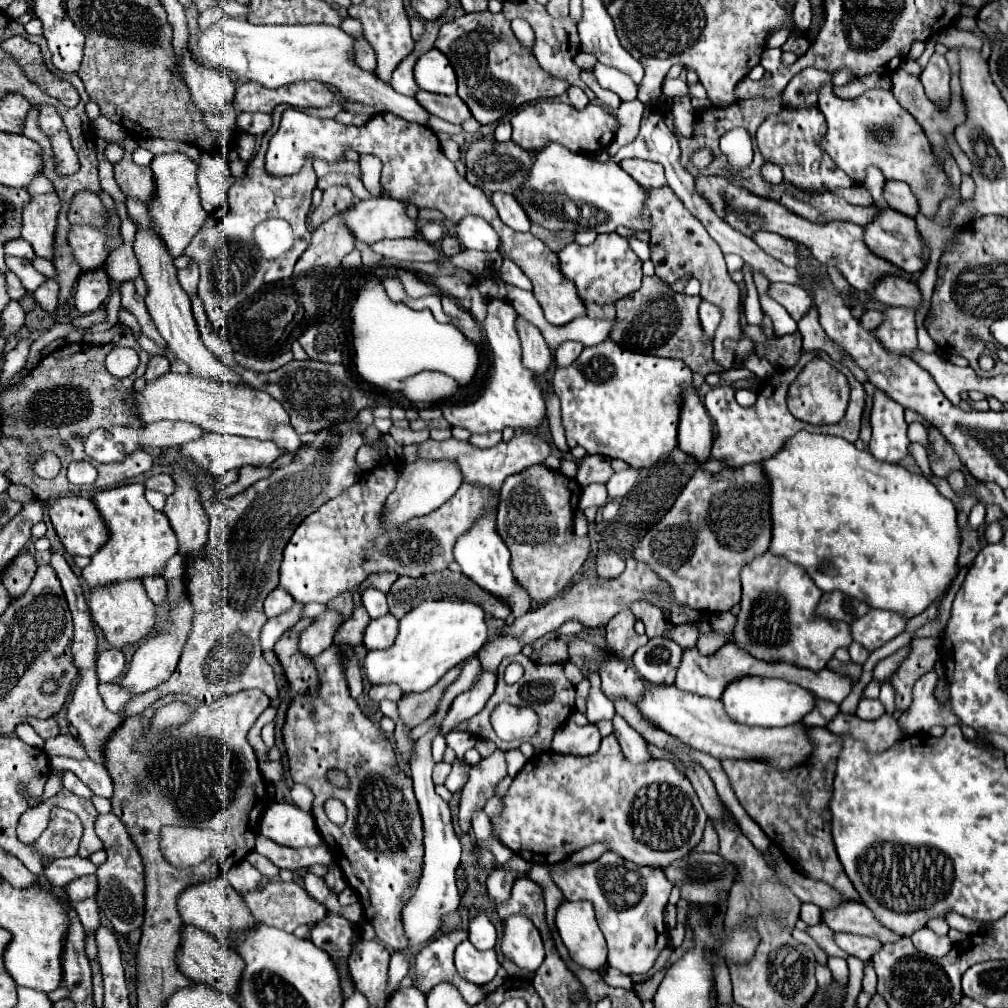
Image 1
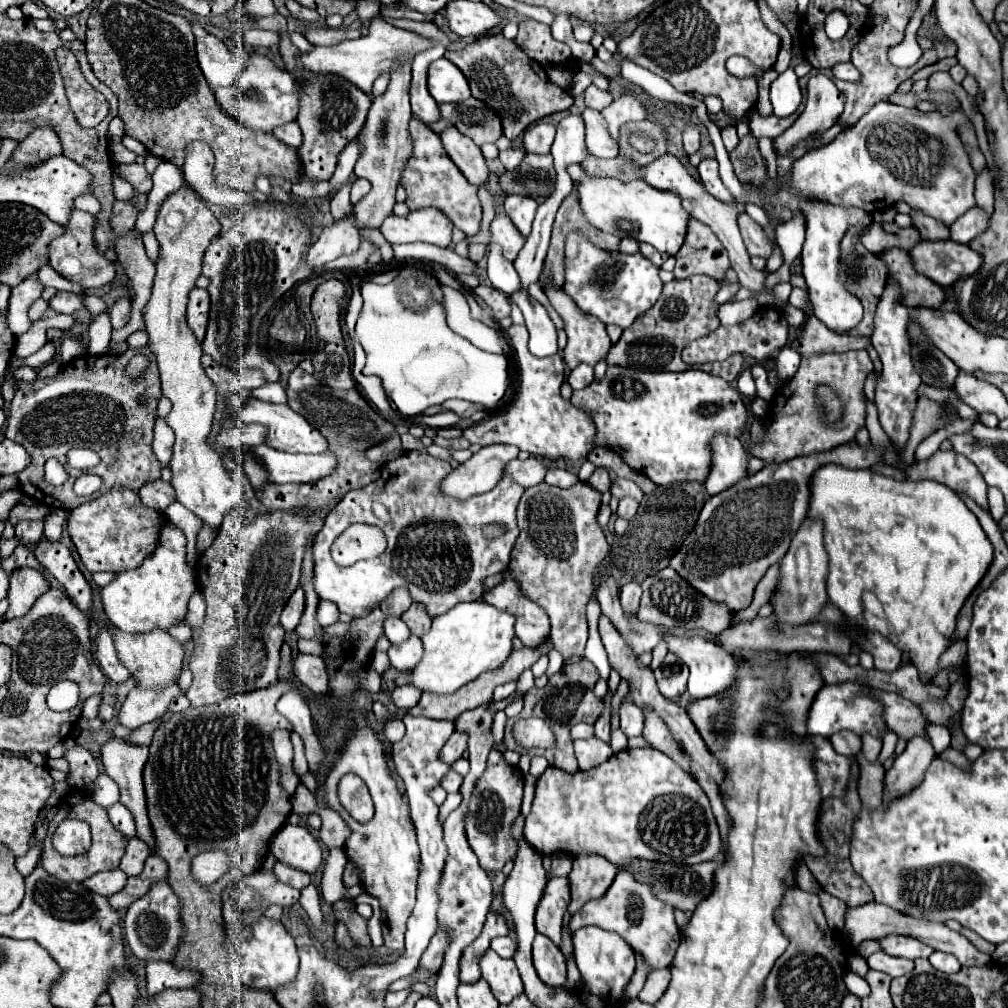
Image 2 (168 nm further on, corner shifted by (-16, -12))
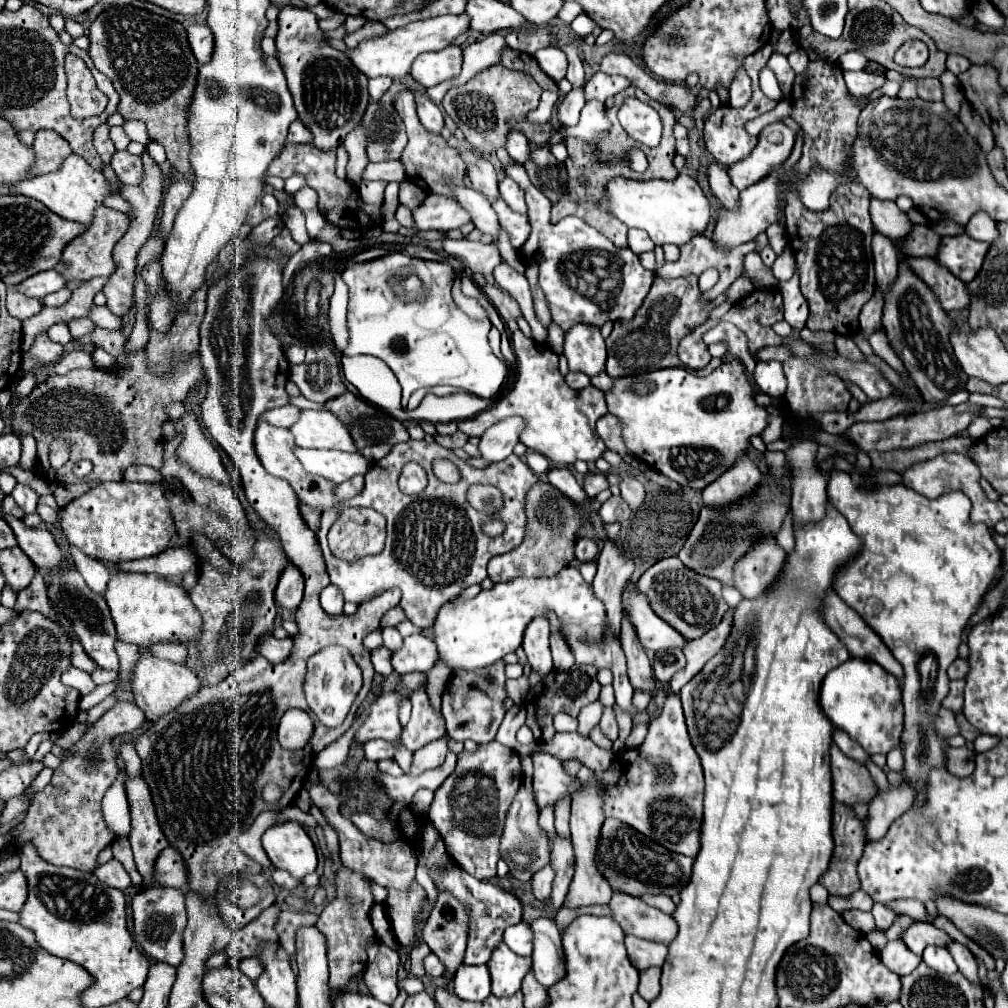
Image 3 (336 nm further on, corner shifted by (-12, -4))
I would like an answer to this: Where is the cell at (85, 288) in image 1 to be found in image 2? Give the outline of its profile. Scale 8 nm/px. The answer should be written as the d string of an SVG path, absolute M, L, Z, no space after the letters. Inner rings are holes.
M102 311L94 317L90 329L90 343L88 343L88 349L92 355L100 355L100 353L106 353L106 347L110 343L110 335L112 335L112 325L110 325L110 315L108 311Z

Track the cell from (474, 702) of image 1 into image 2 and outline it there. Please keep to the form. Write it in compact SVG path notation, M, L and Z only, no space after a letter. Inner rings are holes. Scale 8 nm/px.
M454 731L450 735L450 739L446 741L444 749L440 751L440 755L444 757L444 761L448 763L454 763L456 759L460 759L464 755L464 751L468 749L468 733L462 733L462 731Z

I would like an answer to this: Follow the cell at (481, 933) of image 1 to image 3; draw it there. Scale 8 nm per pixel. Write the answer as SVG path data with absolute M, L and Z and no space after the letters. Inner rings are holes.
M528 923L508 927L504 931L504 943L518 955L528 957L532 953L532 929Z

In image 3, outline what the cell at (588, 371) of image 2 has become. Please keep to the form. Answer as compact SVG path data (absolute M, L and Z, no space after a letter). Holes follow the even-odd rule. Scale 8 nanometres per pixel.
M570 371L566 375L566 383L572 387L572 389L586 389L590 387L590 377L584 377L584 373L574 373Z

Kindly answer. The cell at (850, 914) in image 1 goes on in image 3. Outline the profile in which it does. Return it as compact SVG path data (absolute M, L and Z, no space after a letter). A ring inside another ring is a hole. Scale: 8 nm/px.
M916 921L912 927L908 927L902 935L902 939L906 941L908 949L916 955L922 955L922 951L928 945L940 945L946 947L950 945L954 939L950 935L946 935L942 929L936 929L932 923L920 923Z

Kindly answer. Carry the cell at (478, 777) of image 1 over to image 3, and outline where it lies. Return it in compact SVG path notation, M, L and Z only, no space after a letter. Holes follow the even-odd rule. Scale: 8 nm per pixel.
M490 741L488 745L478 745L476 751L468 753L462 751L458 755L458 765L454 773L436 789L434 801L428 811L428 819L436 825L440 835L444 837L446 849L450 857L472 877L486 881L496 875L496 863L500 859L498 843L500 843L500 833L504 829L504 817L508 813L508 805L512 803L512 797L516 795L516 789L522 783L522 767L520 767L520 757L514 749L500 745L498 741Z

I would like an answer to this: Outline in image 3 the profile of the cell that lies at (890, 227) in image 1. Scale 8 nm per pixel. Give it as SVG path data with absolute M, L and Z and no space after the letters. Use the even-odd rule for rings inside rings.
M956 235L956 237L946 237L940 245L938 253L938 263L948 267L958 279L964 283L970 283L972 277L978 275L982 269L982 263L986 259L990 245L976 241L968 235Z

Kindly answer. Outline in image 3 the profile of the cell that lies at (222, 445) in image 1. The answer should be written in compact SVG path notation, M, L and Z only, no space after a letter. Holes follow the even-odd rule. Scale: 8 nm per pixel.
M296 449L296 455L308 473L328 477L334 483L344 483L354 475L366 475L370 461L360 453L340 453L328 449Z

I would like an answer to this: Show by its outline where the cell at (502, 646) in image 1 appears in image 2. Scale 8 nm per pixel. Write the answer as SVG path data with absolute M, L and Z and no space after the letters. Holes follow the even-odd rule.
M497 712L494 715L494 721L492 725L494 743L493 743L492 750L498 751L497 745L503 740L507 719L508 718L505 712Z

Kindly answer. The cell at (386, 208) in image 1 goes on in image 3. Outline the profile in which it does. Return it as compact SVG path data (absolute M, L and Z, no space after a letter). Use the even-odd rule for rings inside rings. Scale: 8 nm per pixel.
M430 193L426 201L414 209L412 215L420 231L424 229L450 231L472 221L470 213L456 199L436 195L436 193Z

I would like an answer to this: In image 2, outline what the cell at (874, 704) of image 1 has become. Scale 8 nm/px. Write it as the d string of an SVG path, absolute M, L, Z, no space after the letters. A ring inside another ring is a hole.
M886 729L886 733L882 735L882 741L884 741L884 747L882 747L880 759L882 759L882 761L886 761L886 759L888 759L888 757L894 753L894 747L896 747L898 737L896 737L896 733L894 733L892 729Z

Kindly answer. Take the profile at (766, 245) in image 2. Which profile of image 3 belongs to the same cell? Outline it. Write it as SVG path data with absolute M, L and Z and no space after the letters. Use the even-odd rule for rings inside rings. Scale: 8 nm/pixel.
M708 163L708 183L712 193L720 199L720 203L728 209L736 209L738 189L732 185L728 169L718 163Z

